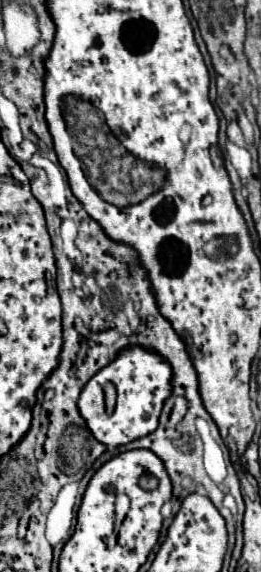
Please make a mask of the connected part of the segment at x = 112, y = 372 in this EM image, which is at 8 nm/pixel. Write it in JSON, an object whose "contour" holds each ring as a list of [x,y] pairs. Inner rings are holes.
{"contour":[[[130,345],[118,351],[116,359],[102,367],[82,389],[82,395],[78,399],[78,407],[82,417],[88,421],[88,427],[92,435],[104,443],[104,445],[126,445],[132,439],[150,435],[158,427],[158,417],[162,411],[164,401],[172,395],[172,367],[170,363],[158,355],[152,349],[140,347],[140,345]],[[112,381],[118,391],[118,399],[112,411],[106,409],[106,399],[104,399],[104,383]]]}

